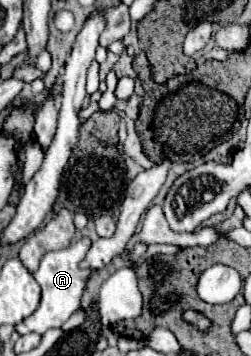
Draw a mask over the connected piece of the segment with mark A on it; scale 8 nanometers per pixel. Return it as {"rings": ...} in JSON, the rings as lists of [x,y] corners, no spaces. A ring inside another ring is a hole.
{"rings":[[[80,238],[76,240],[74,244],[70,244],[68,248],[64,250],[58,250],[58,252],[48,252],[42,260],[40,260],[40,268],[34,272],[34,278],[38,280],[38,284],[42,286],[42,300],[40,300],[40,306],[38,310],[28,316],[24,322],[20,322],[16,326],[16,332],[18,334],[30,334],[30,332],[38,332],[38,334],[44,334],[46,330],[50,328],[60,328],[78,308],[80,308],[80,298],[82,298],[82,292],[86,290],[88,286],[88,280],[92,276],[92,270],[90,268],[82,268],[82,260],[86,258],[86,252],[90,250],[92,246],[92,240],[90,238]]]}

